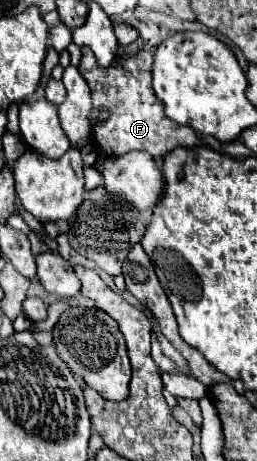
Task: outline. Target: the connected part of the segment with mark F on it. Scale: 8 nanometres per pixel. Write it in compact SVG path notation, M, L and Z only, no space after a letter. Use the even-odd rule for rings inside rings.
M83 48L83 60L79 72L87 78L93 98L93 144L103 156L121 156L133 150L145 150L153 158L163 160L175 148L199 146L199 136L187 126L171 122L163 114L163 102L153 92L151 86L151 64L153 56L141 50L133 58L117 58L111 68L99 68L95 56L89 48ZM109 108L111 116L105 124L97 122L97 112Z

